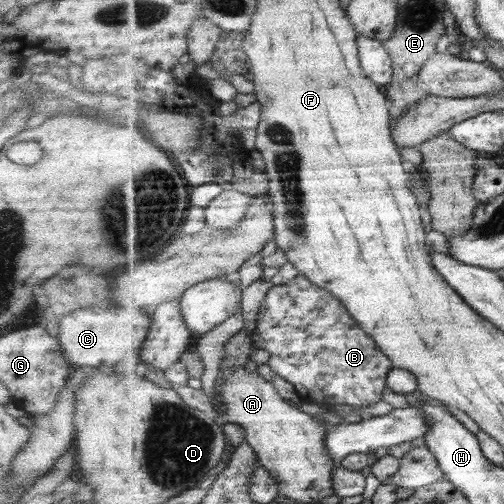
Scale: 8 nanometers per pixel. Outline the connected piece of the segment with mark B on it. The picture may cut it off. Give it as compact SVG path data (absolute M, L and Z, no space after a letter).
M298 274L282 285L273 285L268 290L258 311L252 343L271 354L268 366L281 378L290 381L300 398L321 403L326 410L332 410L333 404L362 407L379 402L388 387L389 371L393 369L392 360L359 326L347 307L328 290L313 284L304 274Z

